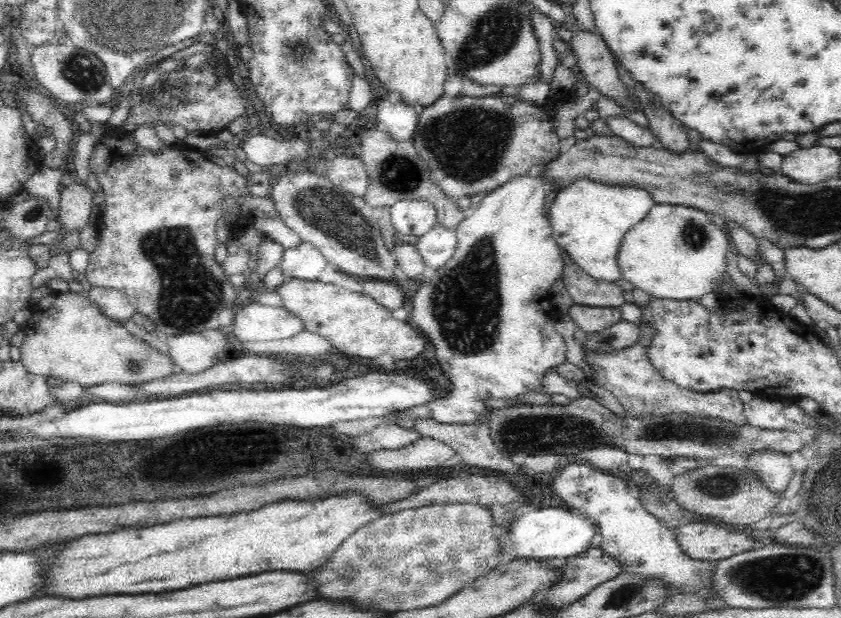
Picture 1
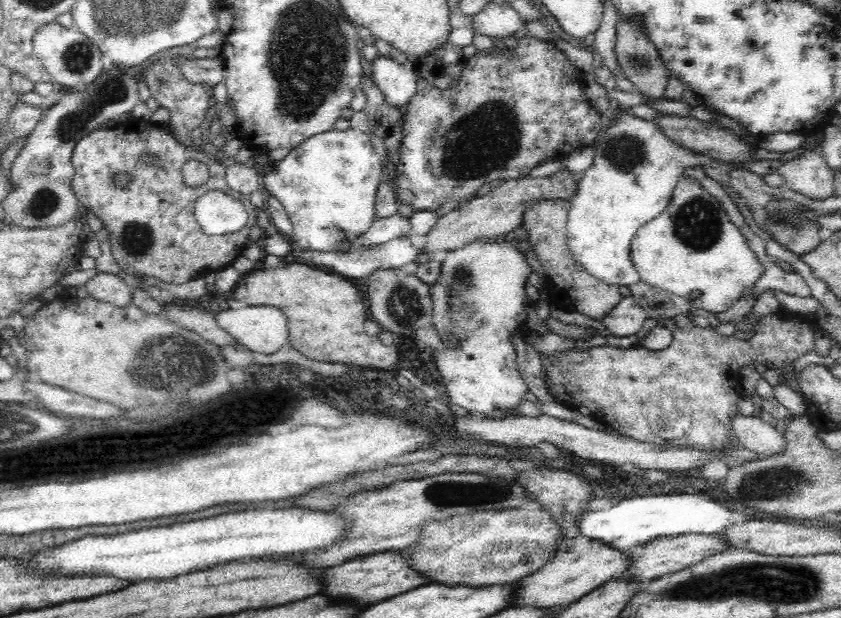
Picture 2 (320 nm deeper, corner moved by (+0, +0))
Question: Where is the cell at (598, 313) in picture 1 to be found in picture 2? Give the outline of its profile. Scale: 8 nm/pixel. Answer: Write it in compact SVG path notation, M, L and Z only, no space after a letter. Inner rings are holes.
M625 296L607 315L601 318L601 321L604 328L613 334L615 340L617 336L630 336L640 332L647 317L645 310L635 301L634 297Z

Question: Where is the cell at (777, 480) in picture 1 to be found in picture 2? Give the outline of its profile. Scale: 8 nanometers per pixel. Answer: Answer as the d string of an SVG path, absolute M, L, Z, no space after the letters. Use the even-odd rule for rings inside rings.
M736 414L732 420L731 430L739 440L741 449L756 452L760 458L784 454L786 450L786 439L783 434L776 431L773 425L762 421L756 414L752 416Z

